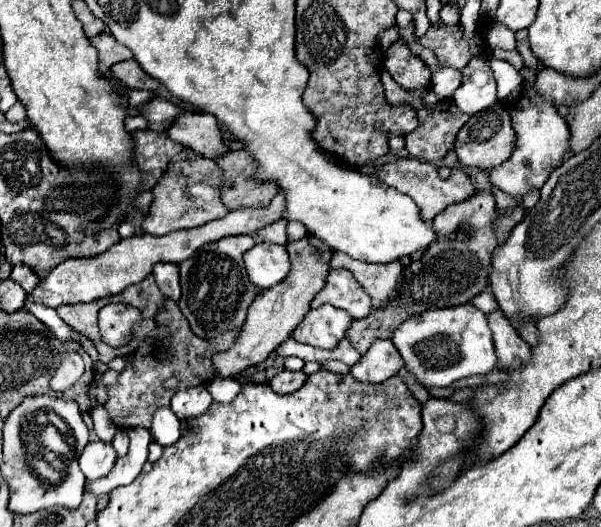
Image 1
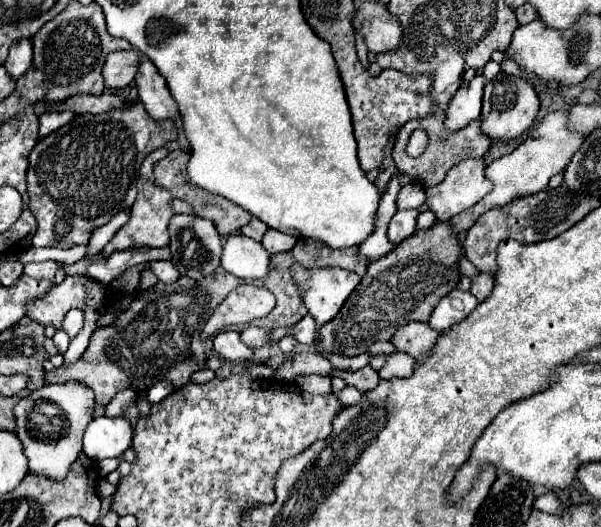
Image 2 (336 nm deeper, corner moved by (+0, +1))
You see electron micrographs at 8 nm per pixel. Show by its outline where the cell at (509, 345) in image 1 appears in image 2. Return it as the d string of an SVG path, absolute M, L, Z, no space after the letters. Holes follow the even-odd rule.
M478 272L478 276L472 278L470 292L482 302L482 300L486 300L486 298L490 296L492 286L494 286L494 278L492 278L492 274L488 274L488 272Z

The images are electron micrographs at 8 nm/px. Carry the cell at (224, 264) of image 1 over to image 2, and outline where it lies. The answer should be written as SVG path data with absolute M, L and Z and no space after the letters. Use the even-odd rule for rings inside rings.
M174 214L168 226L170 232L170 250L172 250L172 262L178 266L180 274L200 280L206 274L212 274L220 266L222 256L222 240L218 230L210 220L192 216L192 214Z

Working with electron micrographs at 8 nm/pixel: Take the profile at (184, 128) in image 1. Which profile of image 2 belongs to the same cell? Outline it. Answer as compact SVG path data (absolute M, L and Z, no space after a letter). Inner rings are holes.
M140 54L136 88L138 88L140 102L144 104L146 112L154 120L174 120L180 116L178 106L176 106L174 98L170 96L170 90L166 86L164 76L160 76L156 66L144 54Z

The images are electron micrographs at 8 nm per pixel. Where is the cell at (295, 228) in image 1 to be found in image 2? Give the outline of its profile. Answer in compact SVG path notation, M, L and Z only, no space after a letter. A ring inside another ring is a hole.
M268 228L268 232L262 238L262 246L270 252L270 254L280 254L280 252L288 252L292 250L296 244L296 238L290 234L282 234L280 230L272 230Z

